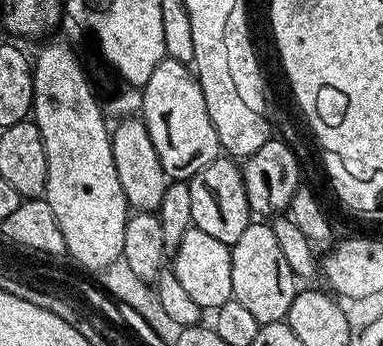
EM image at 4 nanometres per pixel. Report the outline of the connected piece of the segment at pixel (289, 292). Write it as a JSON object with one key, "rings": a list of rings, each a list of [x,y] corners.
{"rings":[[[258,223],[247,225],[241,239],[237,239],[237,243],[231,246],[233,263],[231,296],[234,300],[241,302],[260,325],[268,325],[286,318],[297,292],[297,278],[289,267],[281,247],[277,244],[274,228],[267,223],[259,224],[263,225]]]}

